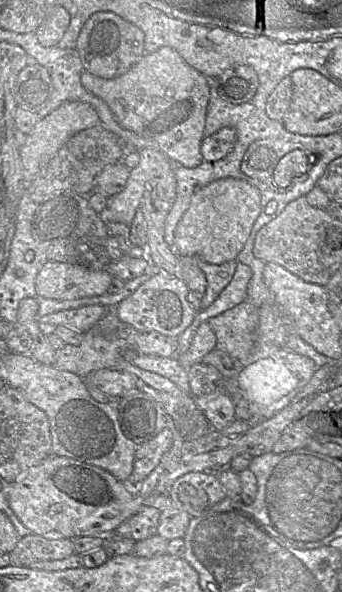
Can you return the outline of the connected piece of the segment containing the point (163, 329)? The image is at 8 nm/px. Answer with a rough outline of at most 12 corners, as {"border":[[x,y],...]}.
{"border":[[153,275],[116,308],[141,332],[178,338],[197,313],[185,282]]}

